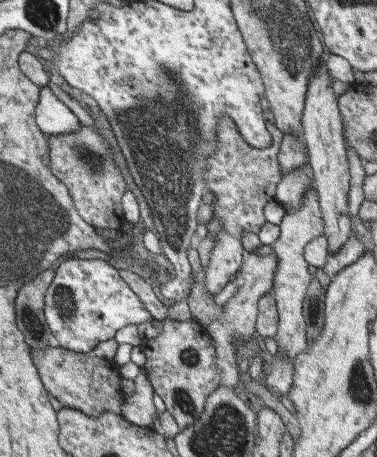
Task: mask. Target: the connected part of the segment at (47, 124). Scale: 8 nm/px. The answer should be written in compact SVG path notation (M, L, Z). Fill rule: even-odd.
M47 86L41 88L37 103L38 123L36 125L46 137L70 134L82 127L76 122L75 116L52 94Z

